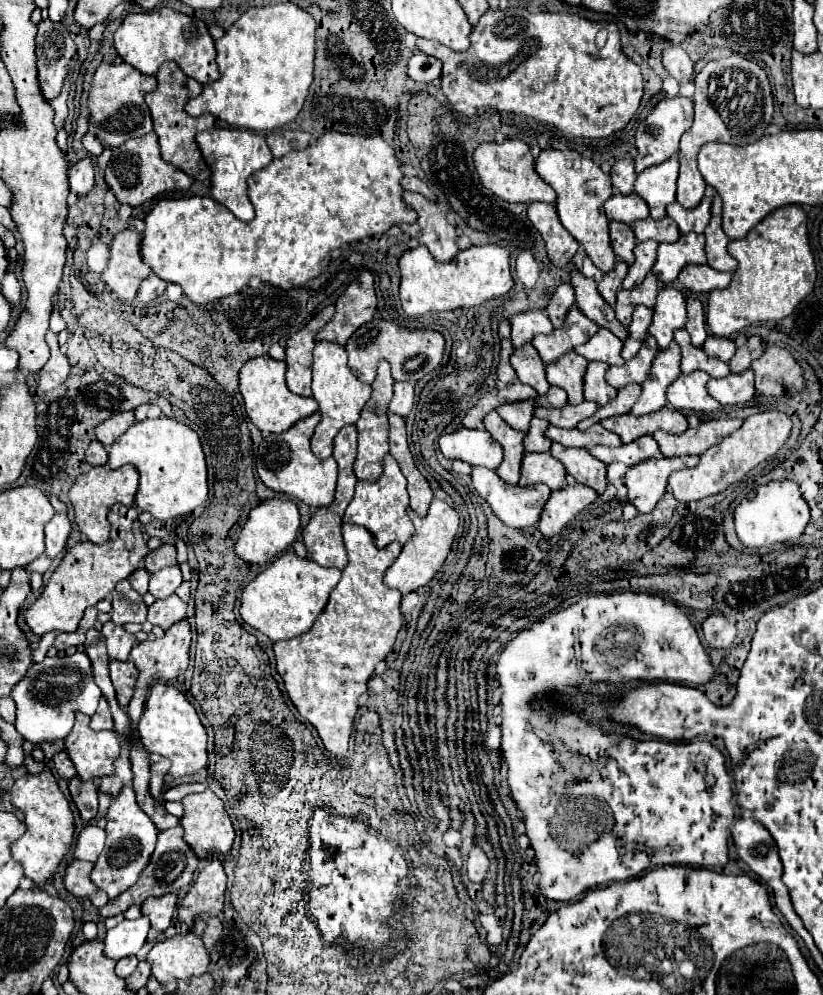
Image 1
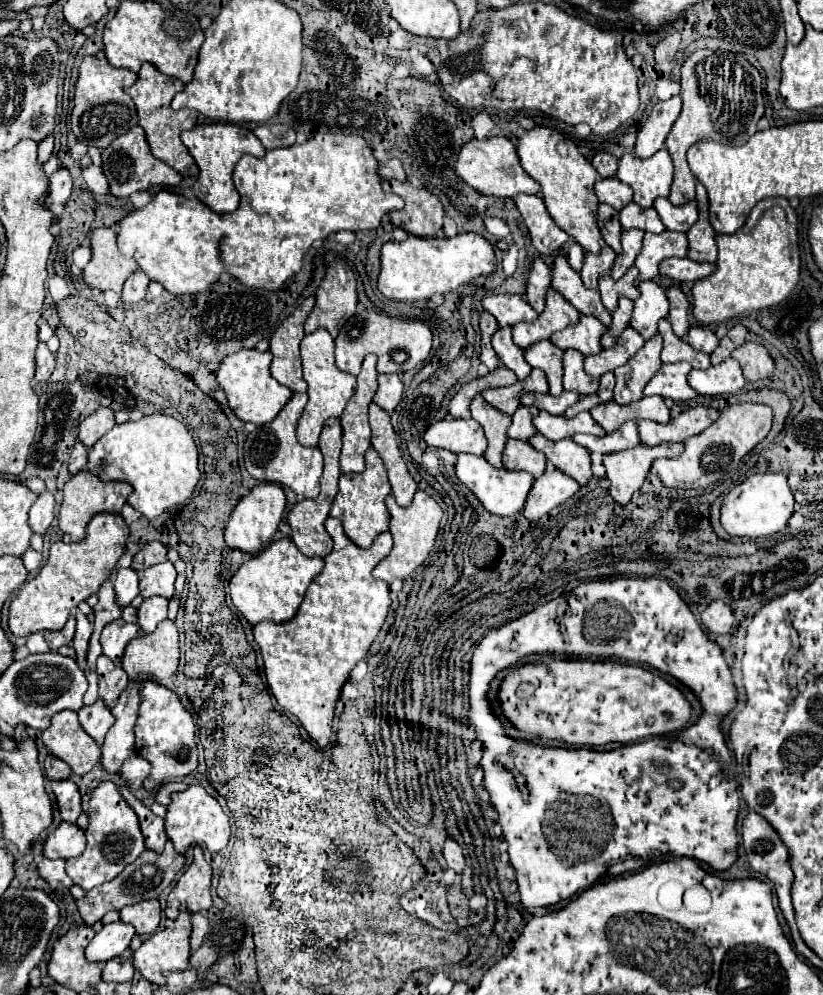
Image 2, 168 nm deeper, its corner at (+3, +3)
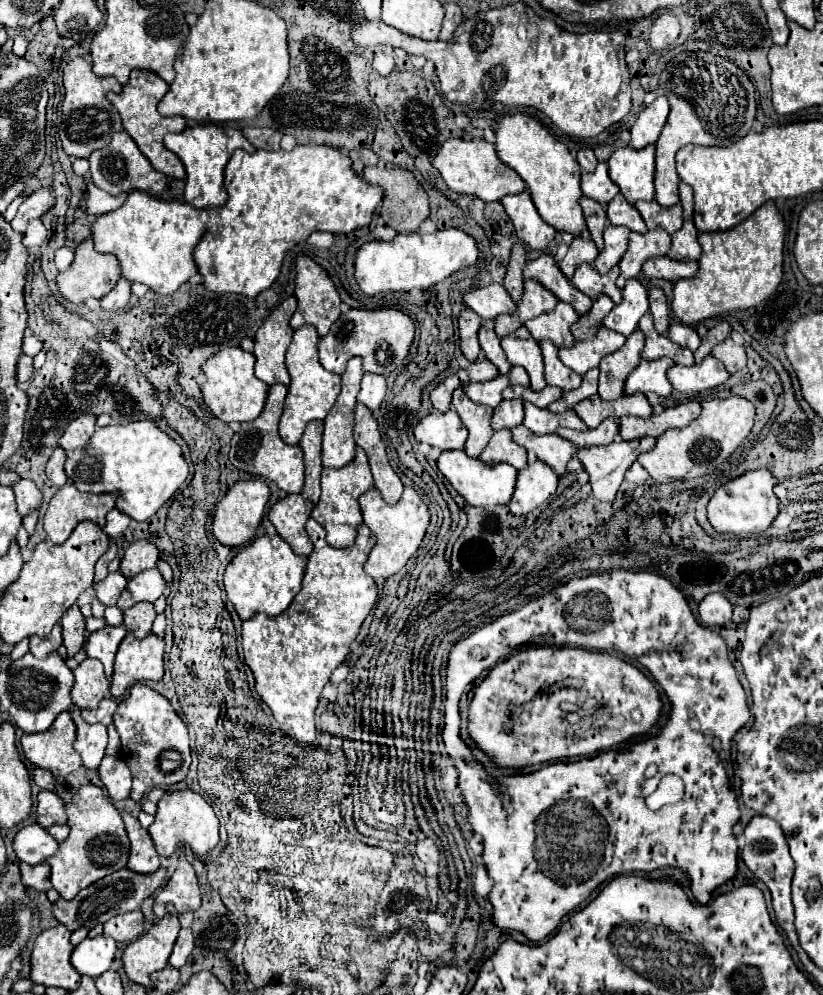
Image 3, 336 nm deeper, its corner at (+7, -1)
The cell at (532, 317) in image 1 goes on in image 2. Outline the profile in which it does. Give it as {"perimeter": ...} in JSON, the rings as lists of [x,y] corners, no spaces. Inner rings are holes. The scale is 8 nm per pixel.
{"perimeter":[[[494,294],[494,296],[486,296],[482,304],[498,320],[500,328],[514,326],[518,322],[532,322],[538,318],[536,310],[530,308],[530,304],[522,296]]]}

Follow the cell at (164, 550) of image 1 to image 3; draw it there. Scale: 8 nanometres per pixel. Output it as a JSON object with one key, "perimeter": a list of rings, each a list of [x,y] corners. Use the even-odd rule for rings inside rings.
{"perimeter":[[[148,540],[134,542],[120,560],[120,572],[124,578],[132,578],[148,568],[154,568],[158,560],[158,548]]]}

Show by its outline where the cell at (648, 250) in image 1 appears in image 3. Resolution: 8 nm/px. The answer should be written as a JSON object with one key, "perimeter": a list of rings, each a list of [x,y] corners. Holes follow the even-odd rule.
{"perimeter":[[[608,224],[608,228],[604,228],[604,250],[600,250],[598,258],[592,264],[600,274],[606,274],[612,266],[618,264],[628,246],[628,234],[630,230],[624,226]]]}

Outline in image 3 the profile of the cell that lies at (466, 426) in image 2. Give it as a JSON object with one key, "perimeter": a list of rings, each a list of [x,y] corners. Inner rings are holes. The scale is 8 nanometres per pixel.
{"perimeter":[[[454,410],[430,412],[414,426],[414,436],[418,442],[426,442],[440,450],[462,450],[468,438],[460,416]]]}

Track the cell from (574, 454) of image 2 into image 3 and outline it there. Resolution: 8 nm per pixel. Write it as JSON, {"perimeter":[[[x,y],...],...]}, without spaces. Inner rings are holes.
{"perimeter":[[[524,426],[512,428],[512,438],[516,444],[524,446],[526,450],[534,452],[542,462],[546,462],[558,476],[566,472],[566,464],[576,454],[576,446],[558,434],[544,434],[536,436],[534,432],[528,432]]]}

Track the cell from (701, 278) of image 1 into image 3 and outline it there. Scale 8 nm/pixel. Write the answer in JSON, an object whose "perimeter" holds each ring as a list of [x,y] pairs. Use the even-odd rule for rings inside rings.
{"perimeter":[[[668,256],[662,258],[652,258],[644,262],[642,268],[644,276],[648,278],[664,278],[670,282],[682,280],[682,278],[692,278],[698,272],[698,262],[690,262],[690,260],[672,260]]]}

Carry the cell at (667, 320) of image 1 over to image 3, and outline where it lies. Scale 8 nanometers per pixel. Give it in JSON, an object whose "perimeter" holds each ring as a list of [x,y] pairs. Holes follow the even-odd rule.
{"perimeter":[[[632,278],[622,288],[622,302],[614,306],[602,320],[602,324],[614,332],[630,336],[638,328],[638,320],[648,310],[648,294],[644,286]]]}

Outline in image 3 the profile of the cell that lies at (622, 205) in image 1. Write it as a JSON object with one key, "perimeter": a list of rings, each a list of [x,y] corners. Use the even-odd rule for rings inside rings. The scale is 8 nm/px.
{"perimeter":[[[598,162],[594,172],[588,172],[588,174],[582,172],[580,186],[582,186],[584,196],[590,196],[590,198],[598,200],[600,204],[608,204],[620,192],[620,188],[616,188],[616,184],[612,184],[612,180],[608,176],[606,162]]]}

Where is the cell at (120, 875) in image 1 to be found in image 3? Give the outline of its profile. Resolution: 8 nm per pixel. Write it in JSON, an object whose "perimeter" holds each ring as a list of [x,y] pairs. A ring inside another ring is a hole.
{"perimeter":[[[82,786],[66,804],[66,814],[70,834],[64,842],[60,842],[56,856],[50,856],[46,862],[50,866],[50,882],[54,890],[60,894],[60,898],[72,900],[86,886],[126,866],[130,840],[120,812],[98,786]]]}

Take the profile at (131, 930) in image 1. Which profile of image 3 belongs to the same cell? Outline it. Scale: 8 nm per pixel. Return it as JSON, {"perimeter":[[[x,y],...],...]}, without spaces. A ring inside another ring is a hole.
{"perimeter":[[[106,936],[86,938],[72,950],[72,966],[82,976],[94,976],[98,978],[102,972],[106,972],[114,960],[116,942]]]}

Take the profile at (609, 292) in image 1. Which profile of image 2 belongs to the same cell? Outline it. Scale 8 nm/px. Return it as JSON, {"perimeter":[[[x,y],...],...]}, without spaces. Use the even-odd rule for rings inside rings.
{"perimeter":[[[604,246],[600,254],[586,254],[584,258],[584,266],[582,266],[582,282],[592,288],[592,290],[598,290],[598,284],[596,280],[600,280],[600,276],[606,276],[610,274],[610,268],[616,260],[616,252],[612,252],[612,248]]]}

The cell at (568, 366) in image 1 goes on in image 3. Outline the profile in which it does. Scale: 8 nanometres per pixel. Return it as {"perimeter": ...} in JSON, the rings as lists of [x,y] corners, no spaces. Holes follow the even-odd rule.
{"perimeter":[[[520,326],[516,332],[504,336],[500,344],[502,344],[510,364],[518,364],[518,366],[526,368],[526,372],[530,376],[530,388],[536,392],[542,390],[546,386],[544,362],[542,362],[540,346],[532,338],[532,334],[524,326]]]}

